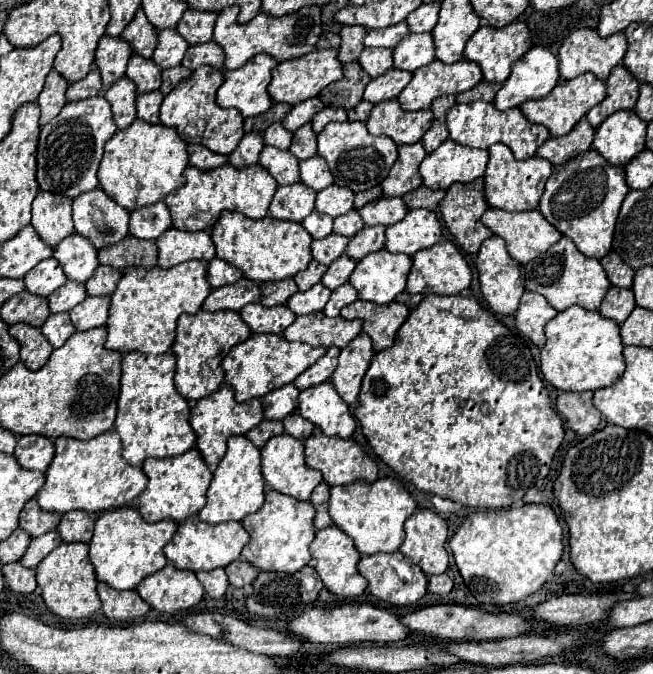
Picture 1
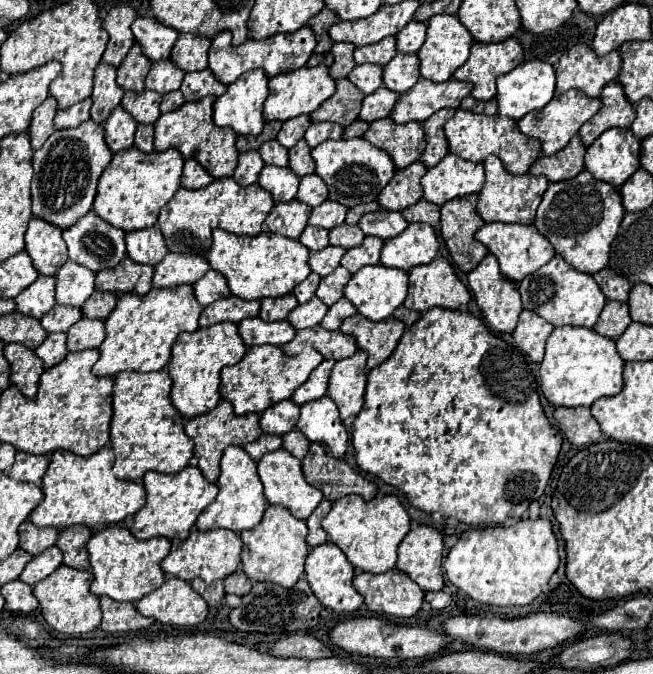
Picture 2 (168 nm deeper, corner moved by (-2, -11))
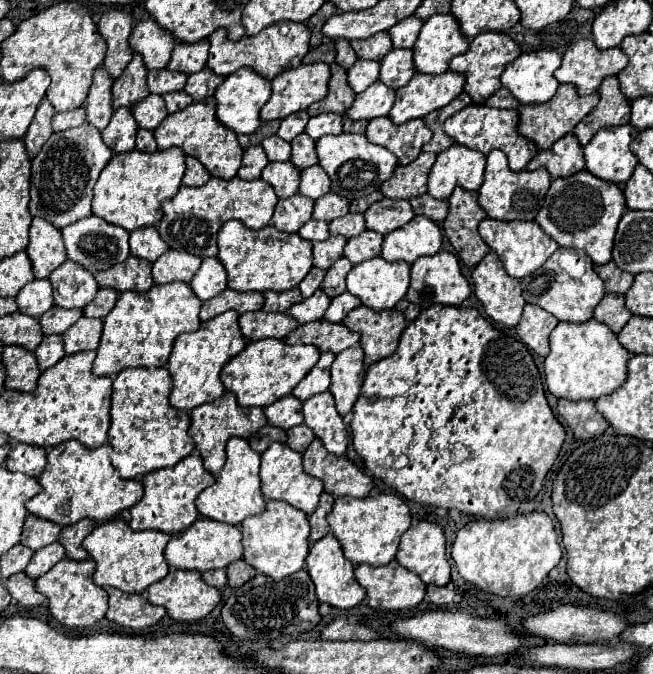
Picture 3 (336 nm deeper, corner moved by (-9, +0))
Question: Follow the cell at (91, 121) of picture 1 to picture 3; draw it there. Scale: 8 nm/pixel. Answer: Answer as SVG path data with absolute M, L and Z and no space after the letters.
M90 124L52 134L42 146L40 154L32 160L30 214L48 220L56 228L64 228L90 216L92 188L110 158L112 150L102 142L100 132Z

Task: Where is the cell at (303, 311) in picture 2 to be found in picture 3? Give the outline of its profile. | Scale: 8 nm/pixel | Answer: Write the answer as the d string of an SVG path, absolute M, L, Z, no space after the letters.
M316 290L310 298L306 298L306 300L298 302L298 304L294 304L294 306L288 310L288 314L290 314L292 318L296 318L296 322L306 324L306 322L314 322L314 320L322 318L324 312L328 310L328 306L330 306L330 298L328 298L322 290Z

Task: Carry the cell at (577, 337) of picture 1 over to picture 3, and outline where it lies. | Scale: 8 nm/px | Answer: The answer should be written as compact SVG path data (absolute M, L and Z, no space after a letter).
M594 318L582 324L558 322L550 336L550 354L544 360L546 386L556 398L596 400L624 384L628 358L630 354L620 346L616 334L606 324Z

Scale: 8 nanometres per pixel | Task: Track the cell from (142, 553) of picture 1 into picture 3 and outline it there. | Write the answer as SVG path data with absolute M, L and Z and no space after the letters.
M108 520L98 524L86 538L84 548L96 562L94 582L98 586L114 586L128 594L140 594L150 584L162 580L168 574L168 562L164 560L164 548L170 536L156 530L136 532L122 520Z

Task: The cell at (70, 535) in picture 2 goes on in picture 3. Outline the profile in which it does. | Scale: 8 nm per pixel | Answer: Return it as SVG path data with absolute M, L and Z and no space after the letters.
M80 520L76 524L64 526L60 532L58 542L66 548L66 556L72 560L86 560L88 552L82 548L82 540L94 530L92 520Z

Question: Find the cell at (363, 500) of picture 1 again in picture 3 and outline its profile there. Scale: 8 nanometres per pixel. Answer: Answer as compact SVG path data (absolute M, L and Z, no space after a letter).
M378 494L366 498L342 496L336 498L332 512L328 514L328 524L332 534L338 538L344 556L354 564L384 566L394 560L400 544L400 536L410 528L410 508L398 494Z

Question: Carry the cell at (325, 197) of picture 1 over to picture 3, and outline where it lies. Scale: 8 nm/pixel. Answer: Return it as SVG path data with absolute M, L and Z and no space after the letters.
M328 192L328 194L324 194L322 198L316 200L312 218L332 222L334 218L340 218L340 216L346 216L346 214L348 214L348 202L342 196Z

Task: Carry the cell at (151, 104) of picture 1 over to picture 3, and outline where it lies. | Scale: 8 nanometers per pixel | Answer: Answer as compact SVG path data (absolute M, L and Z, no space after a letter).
M138 130L138 136L136 136L136 148L140 152L156 152L156 140L154 140L154 134L150 130Z

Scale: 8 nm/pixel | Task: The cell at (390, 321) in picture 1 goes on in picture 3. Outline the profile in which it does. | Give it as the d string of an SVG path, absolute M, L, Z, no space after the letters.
M358 306L350 310L342 324L348 330L360 334L360 348L366 354L364 358L366 366L390 356L398 346L402 330L406 328L406 320L402 312L394 308L374 312L366 306Z

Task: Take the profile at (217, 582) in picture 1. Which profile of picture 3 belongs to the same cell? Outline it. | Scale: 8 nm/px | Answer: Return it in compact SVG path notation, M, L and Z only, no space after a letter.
M208 570L202 574L202 578L214 586L214 588L222 588L226 584L226 572L224 570Z

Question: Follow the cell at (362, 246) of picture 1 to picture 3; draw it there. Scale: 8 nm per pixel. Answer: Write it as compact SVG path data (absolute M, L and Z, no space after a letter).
M366 230L366 232L362 232L360 236L354 236L354 238L348 240L348 244L346 244L346 248L344 248L344 256L346 256L352 264L360 264L360 262L364 262L364 260L376 258L376 256L380 256L382 240L384 240L382 234L372 232L372 230Z

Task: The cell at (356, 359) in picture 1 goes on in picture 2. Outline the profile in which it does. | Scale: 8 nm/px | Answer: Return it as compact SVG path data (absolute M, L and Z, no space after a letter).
M357 351L355 355L335 363L329 377L329 397L337 403L341 419L357 415L363 407L363 395L367 385L365 371L367 355Z

